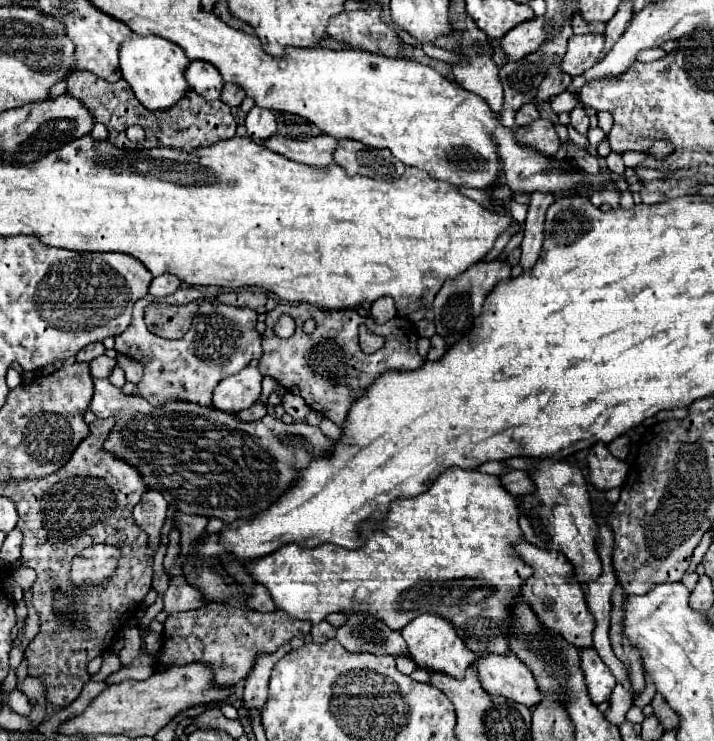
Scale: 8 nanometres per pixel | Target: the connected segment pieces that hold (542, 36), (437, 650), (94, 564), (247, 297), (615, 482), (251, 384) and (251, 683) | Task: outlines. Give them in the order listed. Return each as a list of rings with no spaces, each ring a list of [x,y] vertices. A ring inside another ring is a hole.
[[[530,19],[524,21],[522,25],[514,27],[500,39],[500,47],[506,53],[508,61],[518,61],[526,55],[530,55],[538,45],[546,41],[546,31],[544,31],[544,19]]]
[[[438,615],[416,617],[410,625],[406,625],[402,629],[402,637],[408,645],[408,651],[416,663],[416,667],[426,669],[430,673],[444,673],[454,679],[462,679],[466,669],[476,661],[474,653],[470,653],[470,649],[466,649],[462,639],[454,631],[454,627],[444,617],[438,617]]]
[[[110,545],[86,547],[80,551],[80,555],[74,557],[70,579],[74,585],[102,583],[114,573],[118,559],[120,559],[118,547],[110,547]]]
[[[232,291],[232,293],[222,293],[216,297],[218,301],[234,307],[248,307],[254,311],[260,311],[266,305],[268,295],[264,291]]]
[[[598,443],[588,451],[588,467],[590,467],[590,481],[600,491],[620,487],[628,473],[628,465],[612,457],[604,443]]]
[[[246,367],[230,375],[214,389],[214,407],[226,413],[238,413],[256,403],[262,393],[262,373],[256,367]]]
[[[280,647],[276,653],[272,655],[262,655],[258,657],[252,673],[246,677],[246,687],[244,687],[244,709],[248,709],[248,717],[250,717],[250,709],[258,709],[262,711],[266,701],[268,701],[268,681],[270,681],[270,671],[274,667],[274,663],[286,655],[292,647]]]

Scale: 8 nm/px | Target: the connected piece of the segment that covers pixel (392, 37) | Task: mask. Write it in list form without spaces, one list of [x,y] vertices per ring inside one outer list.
[[[372,5],[370,9],[344,11],[332,17],[328,33],[332,39],[344,41],[360,51],[380,53],[388,57],[402,55],[402,39],[386,23],[382,23],[380,5]]]

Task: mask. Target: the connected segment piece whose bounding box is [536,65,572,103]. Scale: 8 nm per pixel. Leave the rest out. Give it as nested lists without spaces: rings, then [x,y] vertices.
[[[554,65],[554,69],[550,69],[550,73],[546,75],[546,79],[542,81],[542,85],[538,89],[538,95],[536,95],[538,103],[544,103],[544,101],[550,103],[556,95],[560,95],[568,89],[570,81],[572,81],[572,77],[566,77],[564,73],[558,73],[558,65]]]

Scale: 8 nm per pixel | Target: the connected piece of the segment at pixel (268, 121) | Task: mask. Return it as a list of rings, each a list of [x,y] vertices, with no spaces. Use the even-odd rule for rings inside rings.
[[[254,107],[248,115],[246,115],[246,129],[248,129],[248,137],[250,139],[270,139],[276,135],[276,119],[272,115],[272,111],[262,109],[262,107]]]

